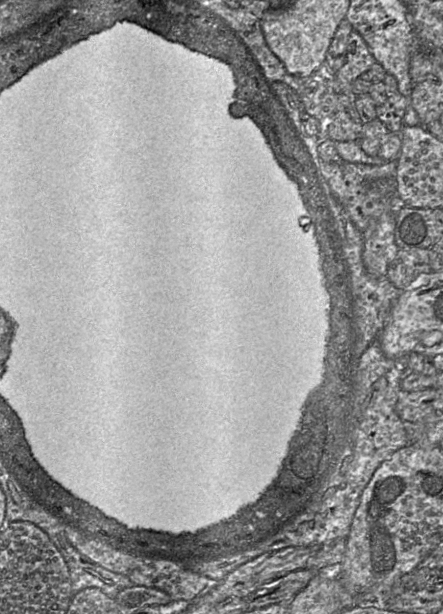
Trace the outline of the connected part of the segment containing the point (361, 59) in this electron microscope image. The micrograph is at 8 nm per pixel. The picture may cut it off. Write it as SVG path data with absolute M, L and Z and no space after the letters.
M353 30L347 44L346 61L336 72L338 90L352 92L352 83L377 62L362 35Z

